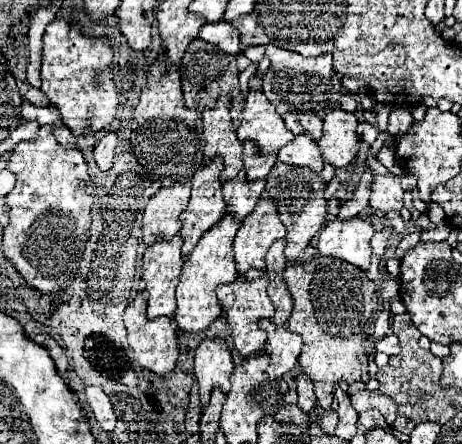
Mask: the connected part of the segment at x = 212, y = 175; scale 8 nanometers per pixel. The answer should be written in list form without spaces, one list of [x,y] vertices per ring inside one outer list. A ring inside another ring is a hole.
[[[213,158],[209,166],[195,172],[191,178],[193,190],[187,208],[181,212],[181,230],[185,244],[183,250],[189,254],[201,236],[211,230],[225,214],[225,202],[221,202],[221,158]]]

